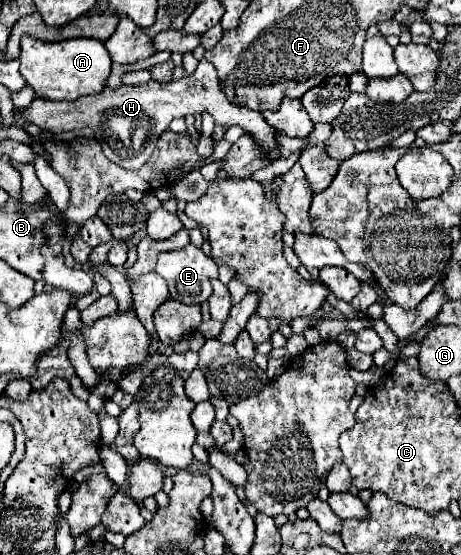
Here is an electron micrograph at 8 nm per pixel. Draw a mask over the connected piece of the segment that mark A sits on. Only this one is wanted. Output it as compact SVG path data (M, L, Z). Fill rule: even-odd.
M22 36L20 42L20 72L36 96L46 100L76 100L80 96L100 94L110 76L112 60L104 44L96 38L72 38L62 42L42 42Z

